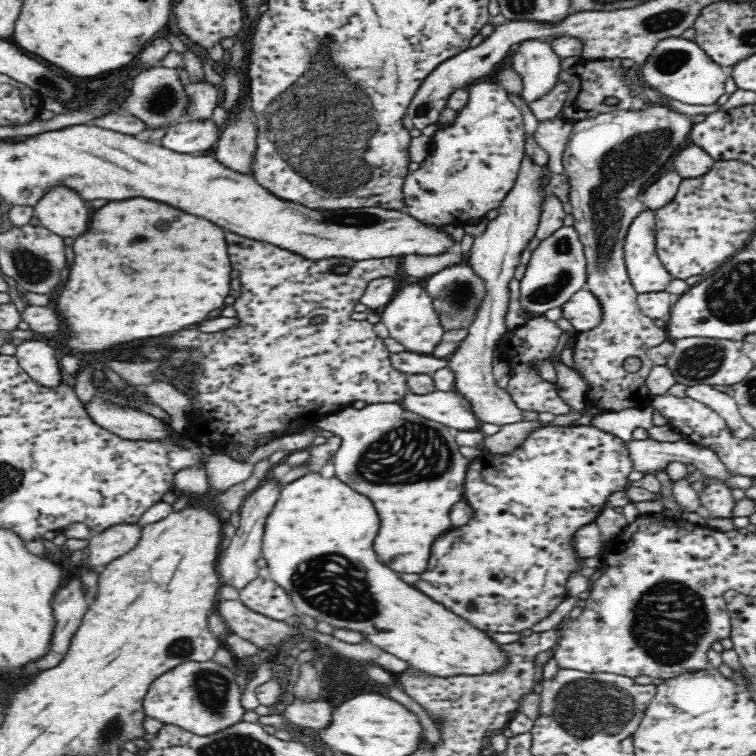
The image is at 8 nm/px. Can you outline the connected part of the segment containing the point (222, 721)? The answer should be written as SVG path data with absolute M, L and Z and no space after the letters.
M182 662L176 668L166 670L152 682L142 706L146 717L152 717L164 724L180 726L193 734L204 736L220 732L224 728L242 722L246 712L240 703L241 694L236 685L234 667L221 667L214 662Z

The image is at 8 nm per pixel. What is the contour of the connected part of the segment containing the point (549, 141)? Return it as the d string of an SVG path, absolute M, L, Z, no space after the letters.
M556 117L551 121L537 124L533 138L549 154L546 164L553 175L562 174L564 166L562 162L564 148L572 134L572 123Z

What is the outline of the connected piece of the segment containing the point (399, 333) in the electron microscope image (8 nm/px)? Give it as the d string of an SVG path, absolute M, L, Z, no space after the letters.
M423 280L404 287L396 297L386 306L381 322L386 326L389 337L404 345L406 351L430 355L435 346L442 340L443 330L436 316L433 298L427 294Z

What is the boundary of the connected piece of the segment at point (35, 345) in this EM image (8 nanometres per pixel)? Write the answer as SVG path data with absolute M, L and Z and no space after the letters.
M26 340L18 345L15 355L22 370L40 386L58 388L62 384L61 365L56 357L56 350L46 341Z

